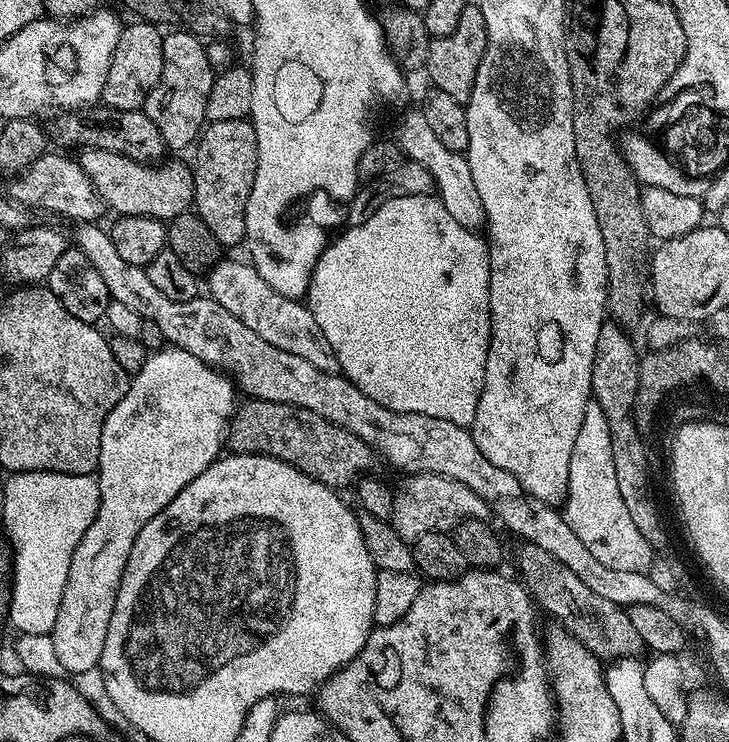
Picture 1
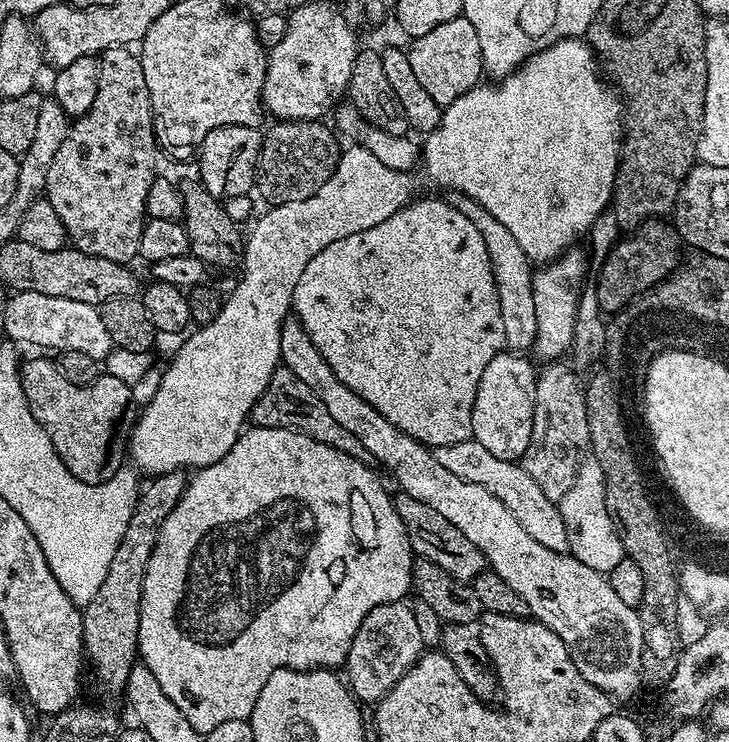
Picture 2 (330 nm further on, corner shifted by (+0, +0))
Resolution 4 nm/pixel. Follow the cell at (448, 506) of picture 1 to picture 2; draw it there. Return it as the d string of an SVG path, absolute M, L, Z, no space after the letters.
M548 362L544 369L539 369L532 397L532 437L522 457L526 474L538 482L546 498L557 502L566 498L570 486L574 486L580 461L589 447L590 434L586 422L585 385L567 363L560 363L564 362Z

